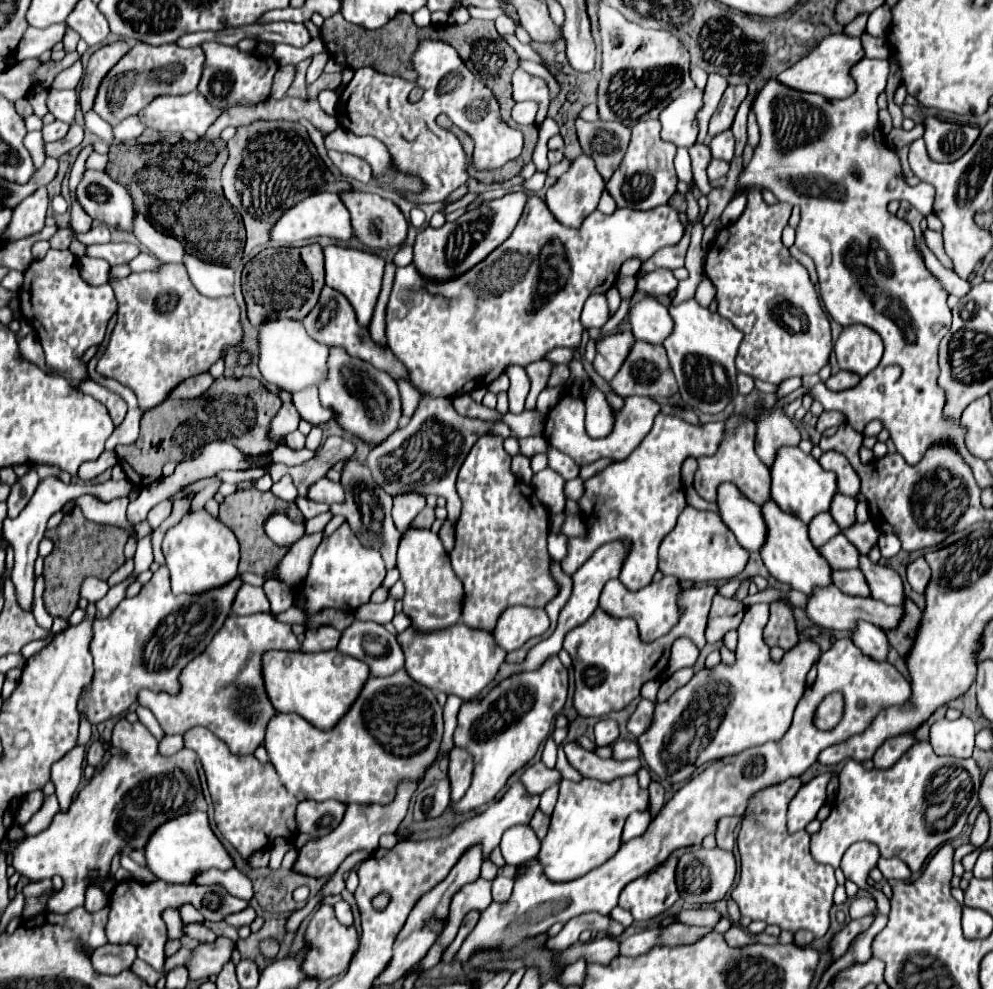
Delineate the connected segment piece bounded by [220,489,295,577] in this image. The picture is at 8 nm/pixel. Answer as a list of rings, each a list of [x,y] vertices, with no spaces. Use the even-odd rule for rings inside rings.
[[[236,491],[232,495],[228,495],[222,503],[220,503],[220,521],[232,529],[232,533],[238,537],[240,541],[240,573],[244,571],[252,571],[256,575],[262,577],[270,577],[274,573],[274,569],[278,567],[278,563],[282,561],[282,557],[286,555],[287,549],[276,547],[264,533],[264,521],[270,513],[282,513],[292,518],[295,512],[295,506],[289,505],[289,508],[284,509],[284,501],[276,499],[276,497],[268,497],[268,501],[260,501],[260,505],[256,503],[256,499],[264,499],[264,491]],[[260,507],[260,515],[256,513],[256,509]],[[270,511],[270,513],[264,513]]]

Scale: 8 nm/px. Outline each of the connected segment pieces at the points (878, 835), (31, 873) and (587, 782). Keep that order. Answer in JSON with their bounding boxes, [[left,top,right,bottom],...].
[[812,741,967,873],[12,717,206,913],[536,775,648,883]]

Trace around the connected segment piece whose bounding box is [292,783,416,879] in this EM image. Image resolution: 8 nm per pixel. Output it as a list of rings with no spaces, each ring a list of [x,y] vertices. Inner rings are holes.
[[[400,783],[396,799],[388,805],[354,805],[354,803],[348,805],[342,823],[330,835],[308,841],[304,847],[298,849],[298,859],[292,867],[292,871],[298,873],[298,875],[314,877],[314,879],[330,877],[338,871],[338,867],[344,863],[344,859],[348,855],[352,855],[354,851],[360,851],[360,849],[366,849],[368,853],[376,851],[378,849],[378,839],[382,835],[396,833],[398,825],[402,823],[402,819],[408,811],[408,803],[410,803],[410,797],[412,797],[414,791],[416,791],[416,783]]]

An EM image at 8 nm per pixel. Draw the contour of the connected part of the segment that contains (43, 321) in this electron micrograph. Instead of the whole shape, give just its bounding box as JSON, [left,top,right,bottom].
[20,249,118,389]

